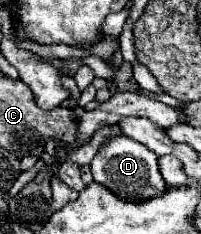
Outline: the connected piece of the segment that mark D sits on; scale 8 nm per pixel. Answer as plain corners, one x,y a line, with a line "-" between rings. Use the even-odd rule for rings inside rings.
117,135
103,143
91,161
93,179
123,199
147,199
165,191
165,181
157,169
157,155
127,135

